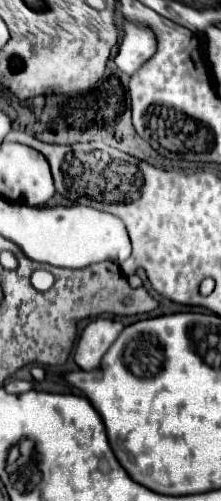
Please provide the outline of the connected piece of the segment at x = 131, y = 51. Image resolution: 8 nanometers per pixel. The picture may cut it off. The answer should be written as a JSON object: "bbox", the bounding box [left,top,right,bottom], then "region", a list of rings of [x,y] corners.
{"bbox":[114,21,158,75],"region":[[[124,21],[124,39],[120,43],[114,61],[120,71],[132,75],[156,53],[156,49],[158,49],[158,39],[148,25]]]}

